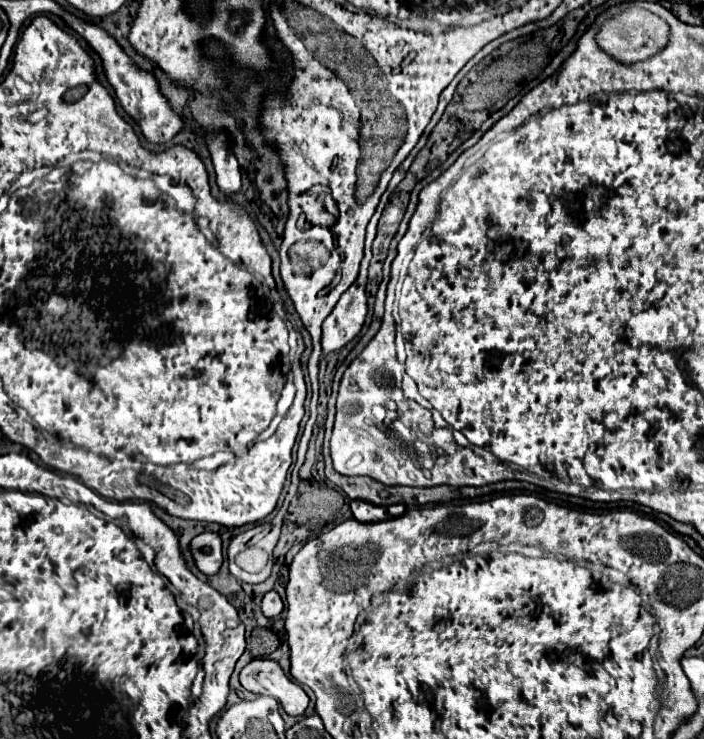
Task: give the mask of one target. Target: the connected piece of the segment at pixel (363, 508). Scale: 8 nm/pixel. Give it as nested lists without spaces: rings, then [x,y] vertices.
[[[351,501],[351,511],[353,517],[361,523],[371,523],[371,521],[383,521],[389,519],[389,509],[387,507],[377,507],[367,501]]]

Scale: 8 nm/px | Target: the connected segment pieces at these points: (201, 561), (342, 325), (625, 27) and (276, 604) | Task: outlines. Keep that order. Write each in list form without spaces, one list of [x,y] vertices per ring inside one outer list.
[[[205,531],[191,541],[191,553],[197,567],[205,575],[215,575],[223,563],[223,547],[221,537],[217,533]]]
[[[365,257],[365,261],[361,263],[361,273],[357,281],[337,301],[335,309],[327,315],[327,321],[323,321],[323,355],[341,349],[361,331],[367,317],[367,267],[369,257]]]
[[[633,6],[623,13],[619,13],[617,17],[609,19],[597,35],[599,47],[621,63],[643,61],[643,59],[655,55],[657,51],[661,51],[667,45],[667,41],[669,41],[669,25],[663,19],[659,19],[657,15],[653,15],[651,11],[639,9],[637,6]]]
[[[269,591],[269,593],[265,593],[265,597],[263,597],[263,605],[261,605],[261,611],[263,611],[263,615],[269,617],[269,619],[277,617],[277,615],[283,611],[283,599],[279,597],[277,591]]]

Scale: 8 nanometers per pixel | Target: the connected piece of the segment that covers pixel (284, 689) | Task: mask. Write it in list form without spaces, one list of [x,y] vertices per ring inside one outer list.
[[[253,659],[243,667],[239,681],[251,693],[277,699],[289,715],[303,715],[309,705],[307,693],[273,659]]]

